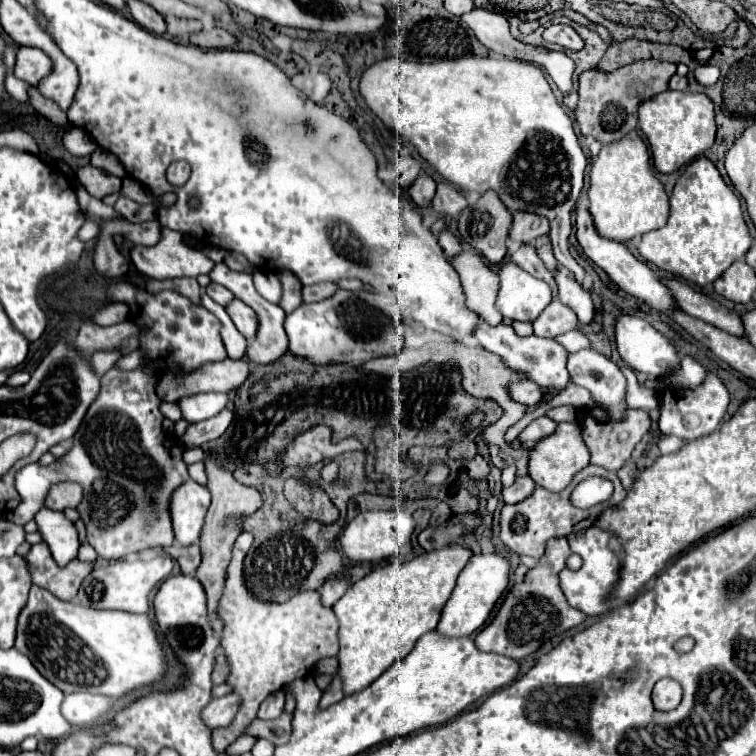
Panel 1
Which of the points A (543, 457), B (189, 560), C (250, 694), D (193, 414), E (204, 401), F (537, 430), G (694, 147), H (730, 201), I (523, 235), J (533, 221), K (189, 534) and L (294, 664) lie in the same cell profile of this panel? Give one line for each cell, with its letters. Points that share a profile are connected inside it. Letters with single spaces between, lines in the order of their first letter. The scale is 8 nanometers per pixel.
A
B
C L
D E
F
G
H
I J
K

